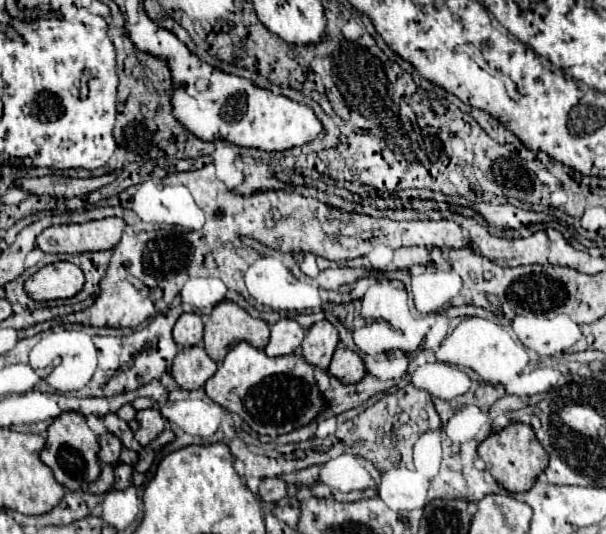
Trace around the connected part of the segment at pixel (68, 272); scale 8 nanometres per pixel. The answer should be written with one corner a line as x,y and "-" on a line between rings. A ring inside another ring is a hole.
53,262
37,270
25,282
25,292
33,300
71,298
83,288
83,272
71,262

